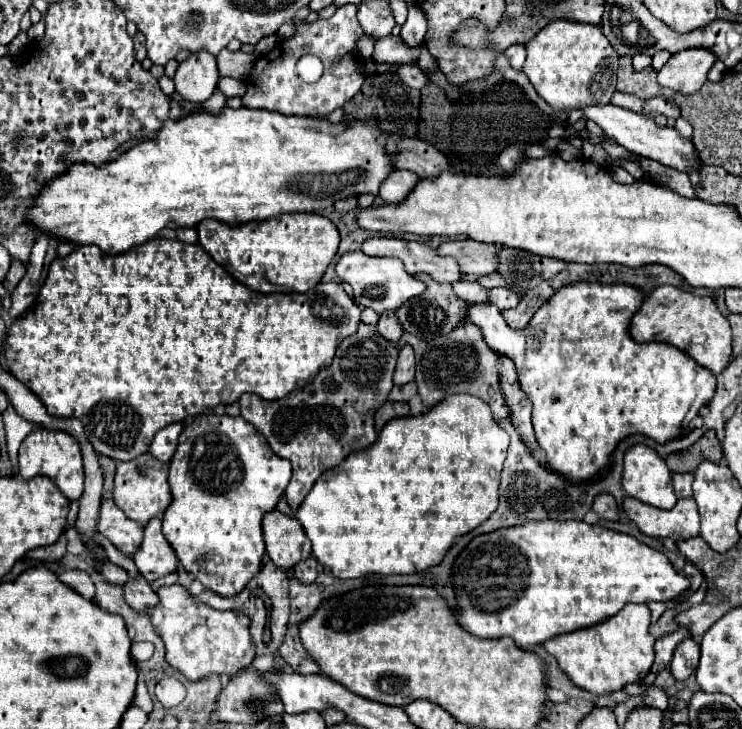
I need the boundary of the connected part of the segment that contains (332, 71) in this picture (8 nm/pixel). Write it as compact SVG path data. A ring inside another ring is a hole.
M343 5L335 11L335 15L331 15L329 19L317 19L315 23L307 23L307 21L299 21L295 19L297 25L297 33L291 39L285 39L281 43L281 47L269 51L267 55L257 57L251 75L247 77L247 93L243 95L243 105L245 107L253 107L253 109L267 109L267 111L279 111L283 115L327 115L339 107L343 107L363 85L365 75L359 71L359 61L357 61L357 39L363 37L363 29L359 27L357 21L357 7L355 5ZM303 55L317 55L323 63L323 75L317 83L305 83L297 71L295 65Z

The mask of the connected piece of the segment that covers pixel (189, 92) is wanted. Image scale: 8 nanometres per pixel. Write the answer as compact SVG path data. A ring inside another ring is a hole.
M193 51L183 63L179 63L179 69L173 77L177 93L185 101L193 103L207 101L217 87L217 79L217 63L209 51Z

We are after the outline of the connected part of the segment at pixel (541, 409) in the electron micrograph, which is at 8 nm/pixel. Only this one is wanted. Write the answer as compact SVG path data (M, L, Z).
M575 283L575 285L569 285L569 287L561 287L547 303L543 303L541 309L537 309L537 313L533 315L533 319L529 321L529 327L521 329L521 331L515 331L511 329L501 311L491 305L491 303L483 303L483 305L471 305L469 307L469 321L475 323L483 335L485 335L485 341L491 349L495 349L497 353L509 357L515 367L517 367L517 375L519 375L519 383L521 383L521 389L525 391L527 399L531 399L531 407L533 407L533 427L535 427L535 437L539 441L539 447L545 451L547 455L547 465L553 469L553 473L561 475L563 479L569 479L569 483L583 483L587 479L591 479L593 475L597 475L607 463L609 463L609 457L611 453L615 451L615 447L619 445L619 441L623 441L625 437L629 435L645 435L645 437L651 437L653 441L657 443L665 443L665 441L671 441L671 439L677 439L677 437L683 437L687 433L687 425L689 421L699 413L699 409L711 401L713 393L715 393L715 375L701 367L699 363L695 363L687 353L683 353L681 349L673 347L673 345L667 345L667 343L635 343L629 335L629 323L631 323L631 315L637 311L637 307L641 307L641 301L643 295L637 287L631 287L631 285L601 285L601 283Z

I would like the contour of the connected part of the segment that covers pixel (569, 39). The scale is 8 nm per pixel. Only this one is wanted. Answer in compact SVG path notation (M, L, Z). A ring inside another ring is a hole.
M553 21L527 43L523 73L535 91L553 109L581 109L587 105L607 105L615 93L619 55L603 35L599 25L573 21Z

